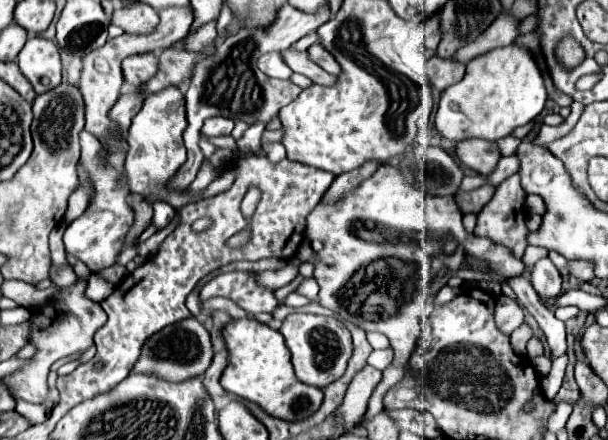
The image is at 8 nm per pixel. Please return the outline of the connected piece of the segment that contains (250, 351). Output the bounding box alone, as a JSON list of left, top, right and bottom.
[220,319,324,421]

